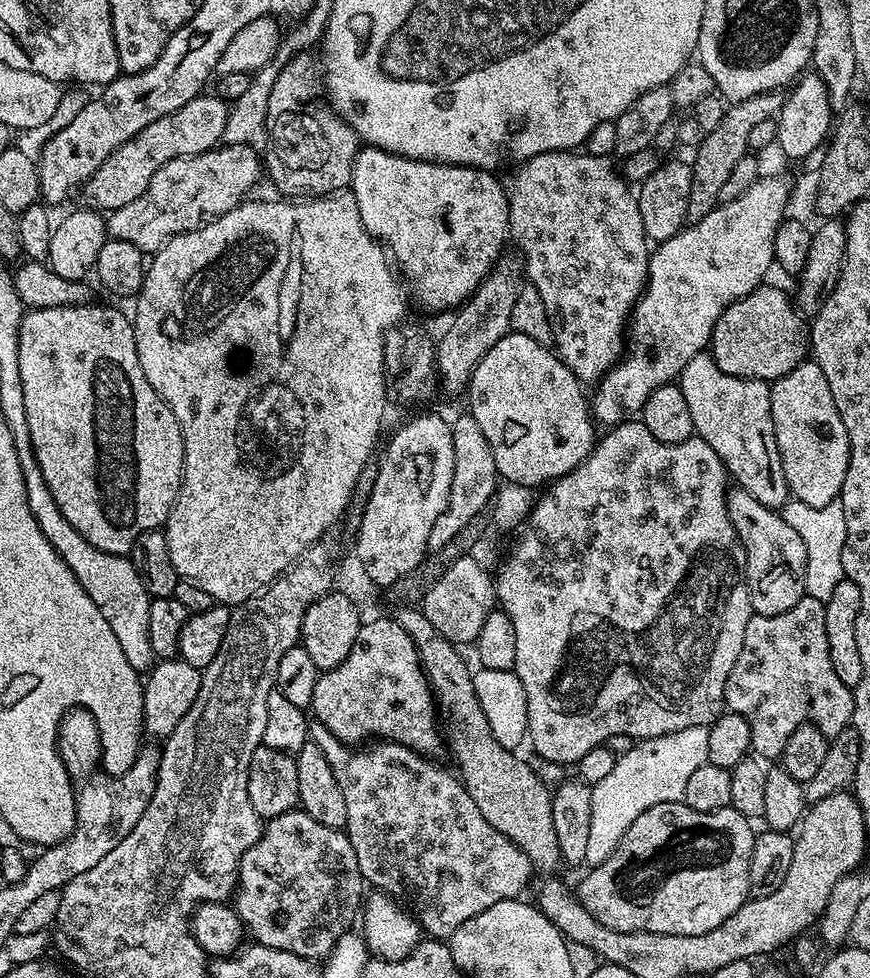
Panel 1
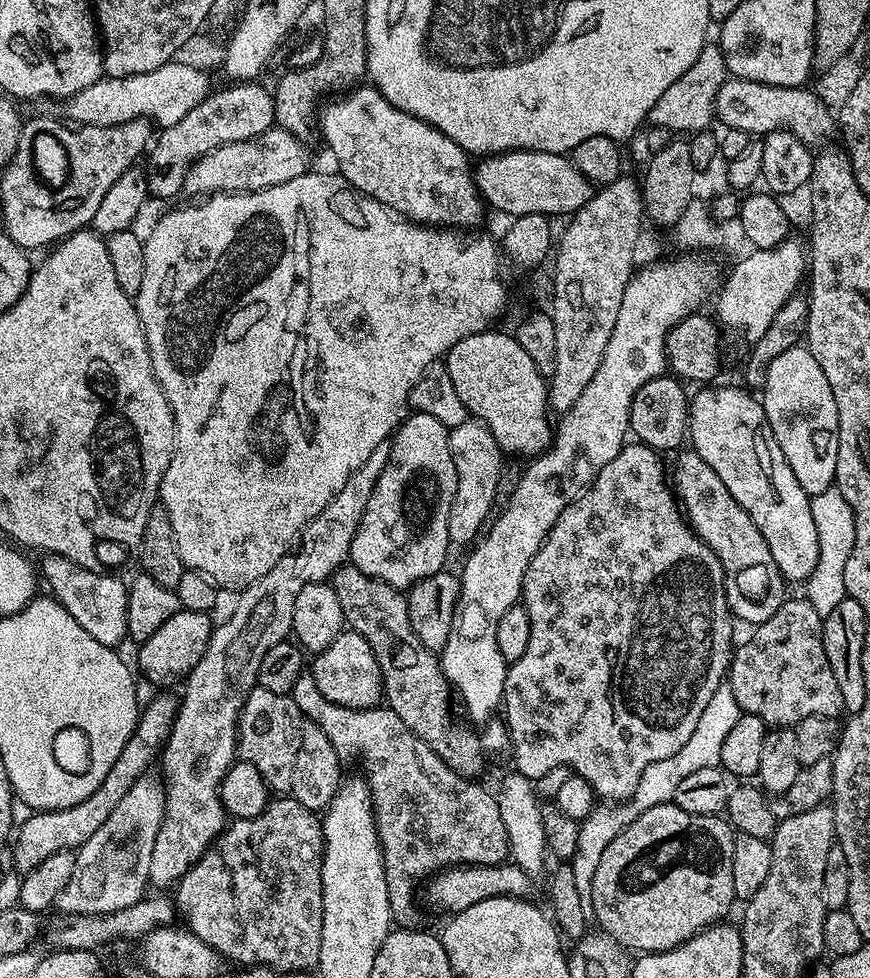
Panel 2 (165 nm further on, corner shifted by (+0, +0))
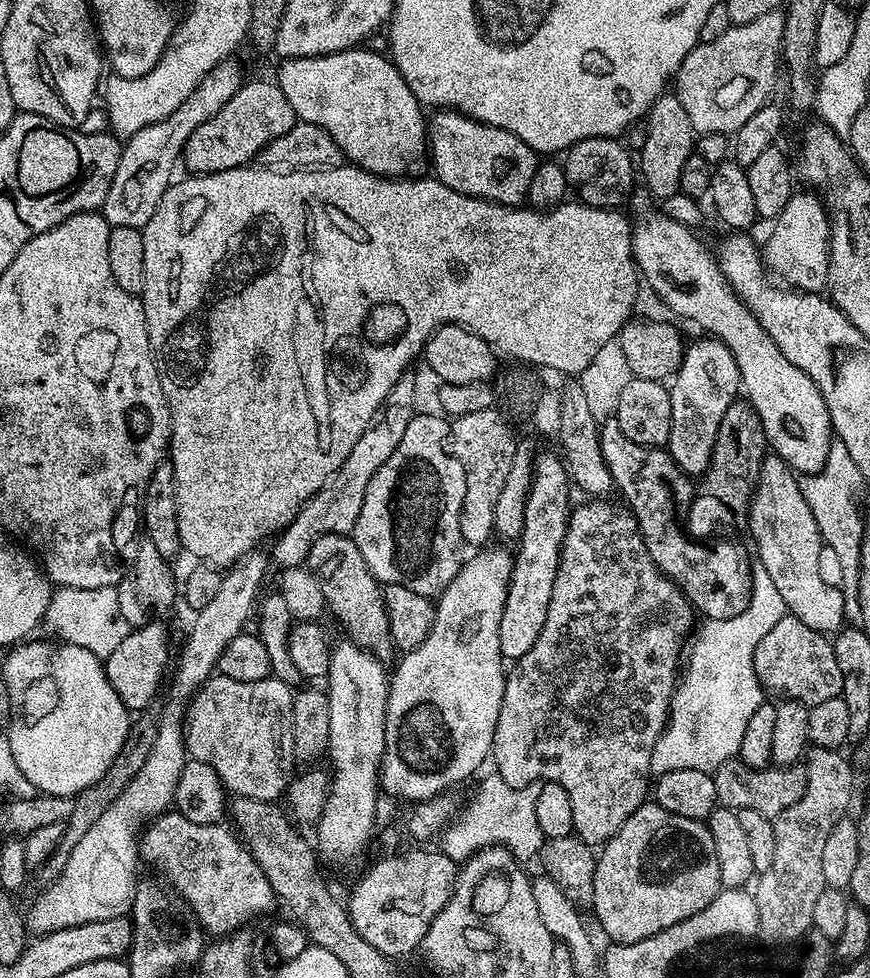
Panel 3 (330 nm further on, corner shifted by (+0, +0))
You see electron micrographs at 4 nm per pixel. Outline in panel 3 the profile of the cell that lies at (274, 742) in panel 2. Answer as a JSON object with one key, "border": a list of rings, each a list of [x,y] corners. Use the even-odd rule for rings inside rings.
{"border":[[[219,674],[213,675],[211,680],[204,683],[204,687],[196,691],[196,695],[192,697],[191,704],[188,705],[188,714],[184,721],[184,744],[188,748],[188,754],[191,759],[198,762],[206,762],[206,766],[210,766],[218,774],[220,781],[224,783],[225,789],[233,797],[245,796],[246,798],[258,798],[259,800],[279,801],[280,795],[287,790],[288,784],[293,783],[294,771],[292,767],[298,764],[296,751],[294,750],[294,730],[292,729],[292,698],[294,695],[293,685],[277,680],[275,676],[270,675],[265,680],[258,682],[234,682],[234,678],[226,678]]]}

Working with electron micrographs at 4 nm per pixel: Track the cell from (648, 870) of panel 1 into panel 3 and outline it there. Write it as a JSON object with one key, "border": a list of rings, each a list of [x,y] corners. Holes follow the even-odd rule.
{"border":[[[645,802],[640,805],[638,810],[634,810],[634,814],[630,814],[630,818],[626,818],[626,822],[622,822],[620,829],[609,838],[607,844],[599,849],[594,870],[594,894],[590,898],[590,905],[592,904],[593,910],[596,911],[596,920],[600,923],[601,930],[609,936],[607,939],[611,943],[633,944],[698,914],[698,910],[706,910],[706,906],[710,906],[710,902],[714,902],[714,898],[720,891],[722,889],[720,871],[718,870],[718,850],[714,850],[714,838],[710,834],[707,823],[703,820],[691,820],[690,818],[682,818],[678,814],[670,814],[660,804]]]}

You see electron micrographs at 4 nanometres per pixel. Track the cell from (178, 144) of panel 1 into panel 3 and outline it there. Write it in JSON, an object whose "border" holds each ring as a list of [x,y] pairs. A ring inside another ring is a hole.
{"border":[[[251,80],[240,85],[234,98],[230,98],[230,102],[226,102],[226,106],[222,106],[214,118],[202,122],[202,126],[190,134],[182,153],[182,164],[189,168],[189,173],[205,176],[251,165],[255,161],[252,159],[255,156],[257,159],[265,146],[274,142],[274,138],[282,138],[282,134],[298,123],[296,112],[290,102],[286,102],[286,94],[282,94],[279,83]]]}

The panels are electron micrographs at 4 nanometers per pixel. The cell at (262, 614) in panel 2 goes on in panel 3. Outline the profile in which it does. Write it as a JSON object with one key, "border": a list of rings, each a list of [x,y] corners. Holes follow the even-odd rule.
{"border":[[[405,374],[394,382],[390,394],[386,394],[384,405],[377,412],[370,427],[354,442],[354,450],[338,466],[336,473],[309,498],[292,523],[275,539],[276,546],[270,551],[273,561],[280,563],[281,569],[301,567],[308,559],[310,546],[322,534],[351,534],[358,522],[358,514],[362,510],[362,501],[366,499],[366,486],[370,486],[370,478],[378,474],[382,462],[394,454],[398,442],[402,442],[402,434],[406,434],[406,426],[410,426],[412,417],[417,415],[416,380],[412,374]]]}

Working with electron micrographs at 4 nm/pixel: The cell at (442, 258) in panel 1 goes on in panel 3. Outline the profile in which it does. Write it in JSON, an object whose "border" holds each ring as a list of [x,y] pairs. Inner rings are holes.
{"border":[[[367,47],[347,48],[329,56],[298,58],[283,61],[279,66],[278,83],[286,102],[295,110],[303,123],[322,126],[338,142],[345,161],[349,165],[385,178],[408,178],[429,159],[428,124],[420,99],[412,93],[395,64],[387,55],[367,52]]]}

